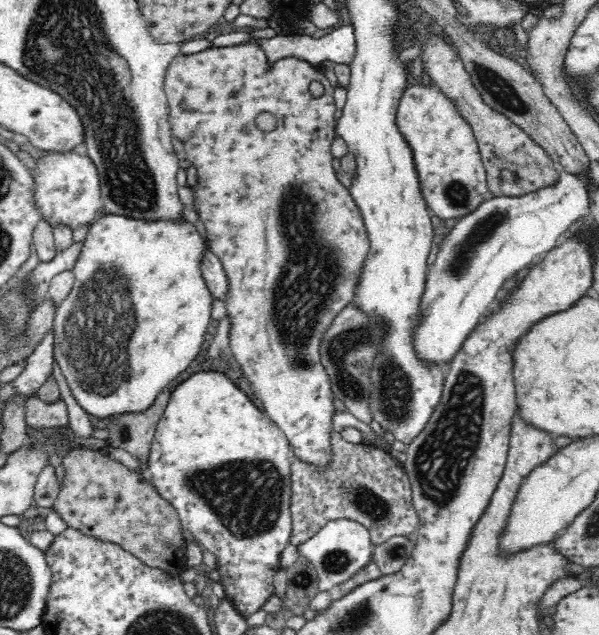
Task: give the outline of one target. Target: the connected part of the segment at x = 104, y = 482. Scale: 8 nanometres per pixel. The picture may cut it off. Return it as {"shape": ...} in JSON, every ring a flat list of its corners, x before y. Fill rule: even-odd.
{"shape":[[75,448,69,450,60,463,59,498,52,507,57,510,67,524,84,533,91,533,99,539,113,541,121,545,127,552,139,557,146,565,160,568,166,573,179,577,188,567,186,563,187,541,182,535,182,526,175,509,158,495,156,489,137,473,119,461,101,454,97,450]]}

